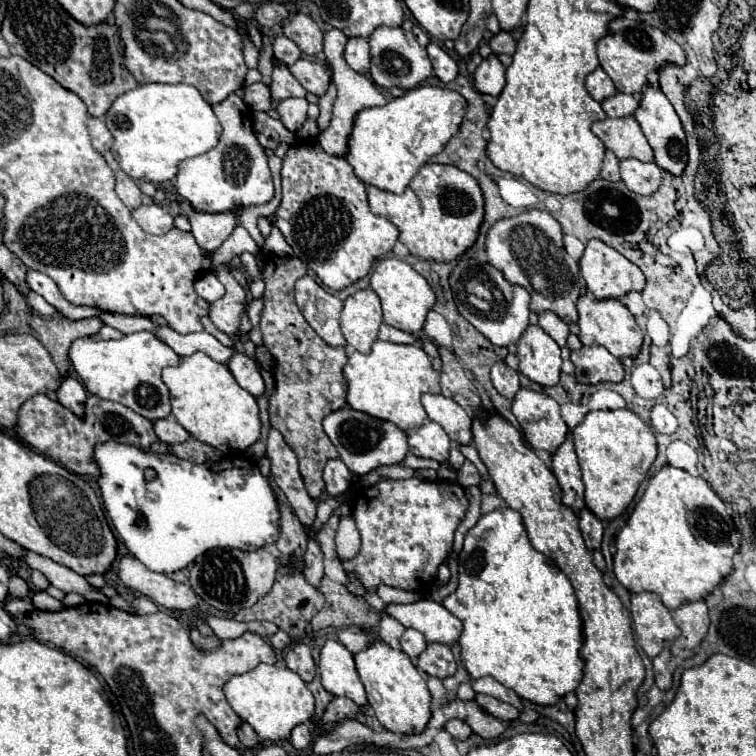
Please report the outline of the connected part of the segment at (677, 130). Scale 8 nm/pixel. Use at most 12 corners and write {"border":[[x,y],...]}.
{"border":[[648,86],[636,120],[654,162],[682,176],[688,152],[680,118]]}

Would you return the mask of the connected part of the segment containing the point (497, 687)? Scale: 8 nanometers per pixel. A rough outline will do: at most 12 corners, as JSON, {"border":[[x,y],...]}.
{"border":[[490,676],[474,680],[474,692],[492,696],[522,710],[514,690]]}

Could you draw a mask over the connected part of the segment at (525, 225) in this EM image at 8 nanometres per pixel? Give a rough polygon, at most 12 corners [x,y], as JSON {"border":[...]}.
{"border":[[546,210],[498,220],[488,262],[578,322],[580,268]]}

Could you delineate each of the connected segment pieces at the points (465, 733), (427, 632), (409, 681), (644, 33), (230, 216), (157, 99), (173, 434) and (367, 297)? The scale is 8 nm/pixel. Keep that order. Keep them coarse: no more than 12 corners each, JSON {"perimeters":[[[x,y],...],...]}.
{"perimeters":[[[462,720],[444,726],[456,740],[468,740],[472,730]],[[434,600],[388,604],[386,614],[424,634],[454,644],[462,622]],[[374,638],[354,656],[378,722],[420,734],[430,692],[410,658]],[[618,16],[598,60],[622,94],[642,94],[646,74],[686,64],[670,36]],[[184,200],[192,234],[206,252],[220,244],[240,224],[242,210],[196,210]],[[190,84],[114,100],[112,154],[134,180],[172,180],[222,126]],[[174,420],[154,422],[160,442],[174,446],[190,438],[190,434]],[[358,290],[344,302],[346,342],[368,354],[382,324],[380,298]]]}

